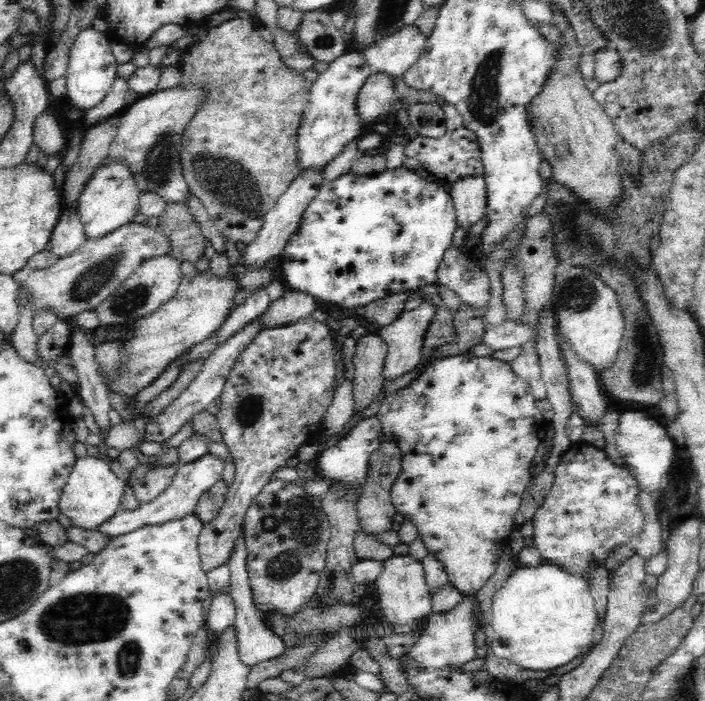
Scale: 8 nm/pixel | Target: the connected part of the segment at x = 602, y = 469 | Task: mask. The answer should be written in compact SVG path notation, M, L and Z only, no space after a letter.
M582 441L573 443L568 452L560 456L560 464L556 466L556 480L554 480L552 492L546 496L546 500L544 500L544 504L540 506L540 510L534 514L534 546L540 551L541 557L546 558L546 561L552 564L558 564L558 566L563 567L564 570L572 574L584 576L598 565L604 565L603 562L608 556L608 552L614 550L616 546L620 546L621 544L626 545L630 543L636 535L642 534L643 528L647 526L647 514L640 511L640 507L638 507L638 485L640 484L634 475L634 472L632 472L629 467L614 465L603 449Z

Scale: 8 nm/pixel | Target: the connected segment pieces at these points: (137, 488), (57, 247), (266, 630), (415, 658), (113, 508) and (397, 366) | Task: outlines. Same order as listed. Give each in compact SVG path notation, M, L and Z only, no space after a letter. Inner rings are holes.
M174 464L172 466L154 467L148 473L141 476L140 480L136 480L132 486L132 490L140 505L147 504L155 500L159 494L162 494L174 479L178 468L182 464Z
M64 207L55 230L52 231L52 238L48 250L58 255L59 258L74 254L80 248L87 237L85 236L84 225L74 207Z
M244 531L240 533L240 536L236 539L232 554L227 560L229 566L229 572L231 573L230 591L229 595L234 599L236 607L235 625L236 631L238 631L238 654L239 659L244 664L252 666L258 663L263 663L273 658L279 657L288 646L270 627L264 626L264 622L261 622L259 613L256 610L256 605L253 602L253 592L249 582L249 573L247 567L246 557L248 551L245 550Z
M466 594L456 606L443 613L432 612L428 616L427 627L422 630L418 642L400 658L400 669L404 675L405 668L410 663L416 663L420 671L428 669L443 669L447 666L458 666L470 662L477 658L476 638L474 638L474 621L472 621L472 612L474 606L474 594ZM426 667L426 670L423 668Z
M87 455L84 458L77 458L76 464L73 465L69 480L66 481L65 488L61 490L58 508L61 514L72 521L72 524L86 531L96 531L122 508L124 489L125 482L112 472L106 460Z
M425 300L412 310L403 311L401 315L392 324L379 327L375 330L387 344L386 360L384 368L382 368L382 375L384 380L395 380L399 376L414 370L421 362L422 349L424 349L424 336L430 326L435 315L435 306L426 302Z

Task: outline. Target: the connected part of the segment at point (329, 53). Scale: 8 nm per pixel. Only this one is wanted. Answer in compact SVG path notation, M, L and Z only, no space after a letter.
M320 9L302 16L296 36L301 48L315 60L331 63L348 50L347 36L333 24L330 12Z

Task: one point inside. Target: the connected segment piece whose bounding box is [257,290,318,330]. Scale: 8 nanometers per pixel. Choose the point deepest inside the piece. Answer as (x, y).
(292, 305)

